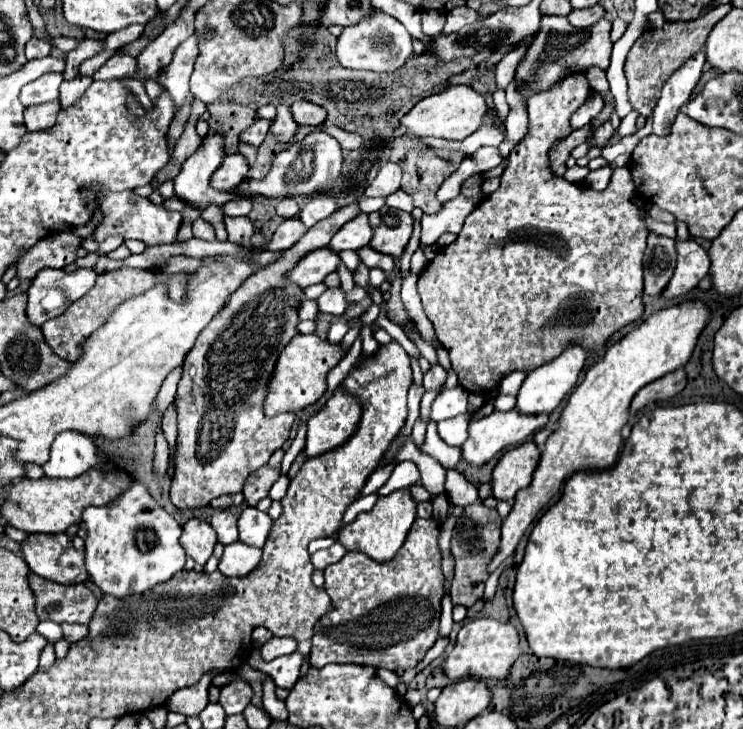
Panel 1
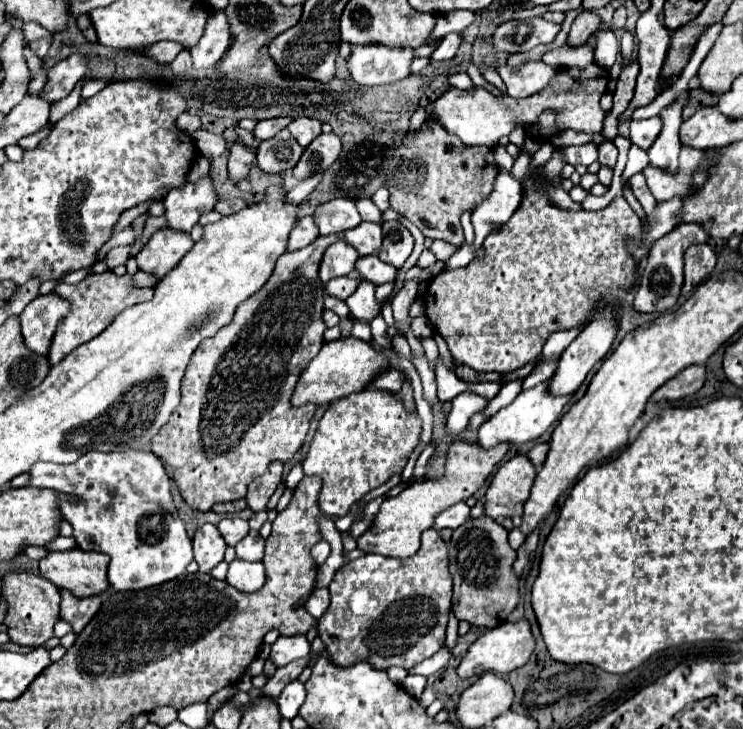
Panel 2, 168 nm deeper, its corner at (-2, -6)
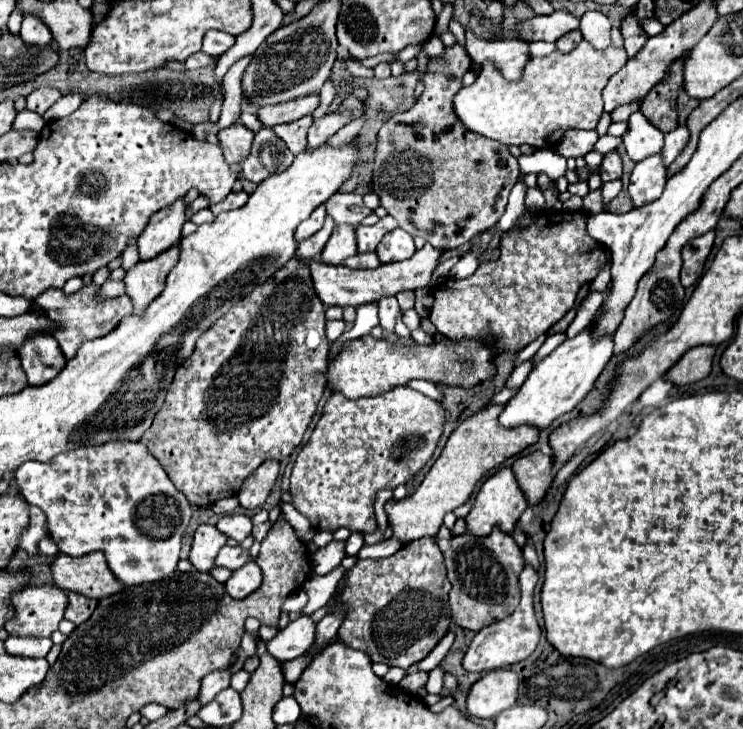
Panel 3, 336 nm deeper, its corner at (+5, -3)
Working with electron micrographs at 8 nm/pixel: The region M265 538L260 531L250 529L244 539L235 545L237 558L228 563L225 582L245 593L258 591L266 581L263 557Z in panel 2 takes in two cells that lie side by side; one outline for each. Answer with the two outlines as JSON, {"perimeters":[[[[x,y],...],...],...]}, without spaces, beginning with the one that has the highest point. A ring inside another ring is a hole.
{"perimeters":[[[[250,529],[244,539],[241,539],[235,545],[238,559],[244,559],[244,562],[262,561],[264,557],[265,538],[261,536],[260,531]]],[[[233,559],[228,563],[225,582],[245,593],[258,591],[266,581],[265,568],[262,561],[244,562],[244,559]]]]}

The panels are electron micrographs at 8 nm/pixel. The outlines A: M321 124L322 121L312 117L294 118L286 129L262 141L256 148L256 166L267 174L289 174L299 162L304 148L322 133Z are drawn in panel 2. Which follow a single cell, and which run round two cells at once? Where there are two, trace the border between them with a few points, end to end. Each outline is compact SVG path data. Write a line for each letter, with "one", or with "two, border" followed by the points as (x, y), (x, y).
A: two, border (286, 127), (291, 136), (304, 147)

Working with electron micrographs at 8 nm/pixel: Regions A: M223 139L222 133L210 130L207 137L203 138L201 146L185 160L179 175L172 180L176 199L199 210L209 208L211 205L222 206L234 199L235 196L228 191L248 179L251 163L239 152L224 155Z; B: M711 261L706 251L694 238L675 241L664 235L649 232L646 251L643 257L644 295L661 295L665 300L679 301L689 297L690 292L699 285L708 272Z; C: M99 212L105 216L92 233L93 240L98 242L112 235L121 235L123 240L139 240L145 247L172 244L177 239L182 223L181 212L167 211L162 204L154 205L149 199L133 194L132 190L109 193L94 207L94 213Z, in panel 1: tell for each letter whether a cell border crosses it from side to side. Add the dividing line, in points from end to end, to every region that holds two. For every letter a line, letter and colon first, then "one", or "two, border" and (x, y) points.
A: two, border (225, 155), (212, 174), (210, 183), (216, 189), (227, 192)
B: two, border (676, 241), (674, 243), (676, 253), (674, 270), (668, 283), (662, 290), (662, 295)
C: one

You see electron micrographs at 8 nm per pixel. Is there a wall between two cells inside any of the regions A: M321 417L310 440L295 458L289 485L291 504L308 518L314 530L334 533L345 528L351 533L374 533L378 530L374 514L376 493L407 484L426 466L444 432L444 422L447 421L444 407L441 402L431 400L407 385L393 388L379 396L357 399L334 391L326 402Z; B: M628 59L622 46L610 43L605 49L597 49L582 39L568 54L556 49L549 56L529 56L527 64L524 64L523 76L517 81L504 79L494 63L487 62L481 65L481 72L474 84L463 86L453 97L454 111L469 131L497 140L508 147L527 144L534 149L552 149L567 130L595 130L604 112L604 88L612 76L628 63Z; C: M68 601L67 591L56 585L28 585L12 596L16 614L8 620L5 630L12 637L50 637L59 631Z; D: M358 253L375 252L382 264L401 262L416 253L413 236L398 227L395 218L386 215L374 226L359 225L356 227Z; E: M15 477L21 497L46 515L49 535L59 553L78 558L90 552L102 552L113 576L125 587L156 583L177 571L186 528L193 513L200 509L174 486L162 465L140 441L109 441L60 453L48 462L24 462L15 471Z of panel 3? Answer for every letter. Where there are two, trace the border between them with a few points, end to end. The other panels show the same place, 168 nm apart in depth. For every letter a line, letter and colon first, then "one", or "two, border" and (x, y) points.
A: one
B: one
C: one
D: two, border (397, 227), (379, 242), (375, 251)
E: one

